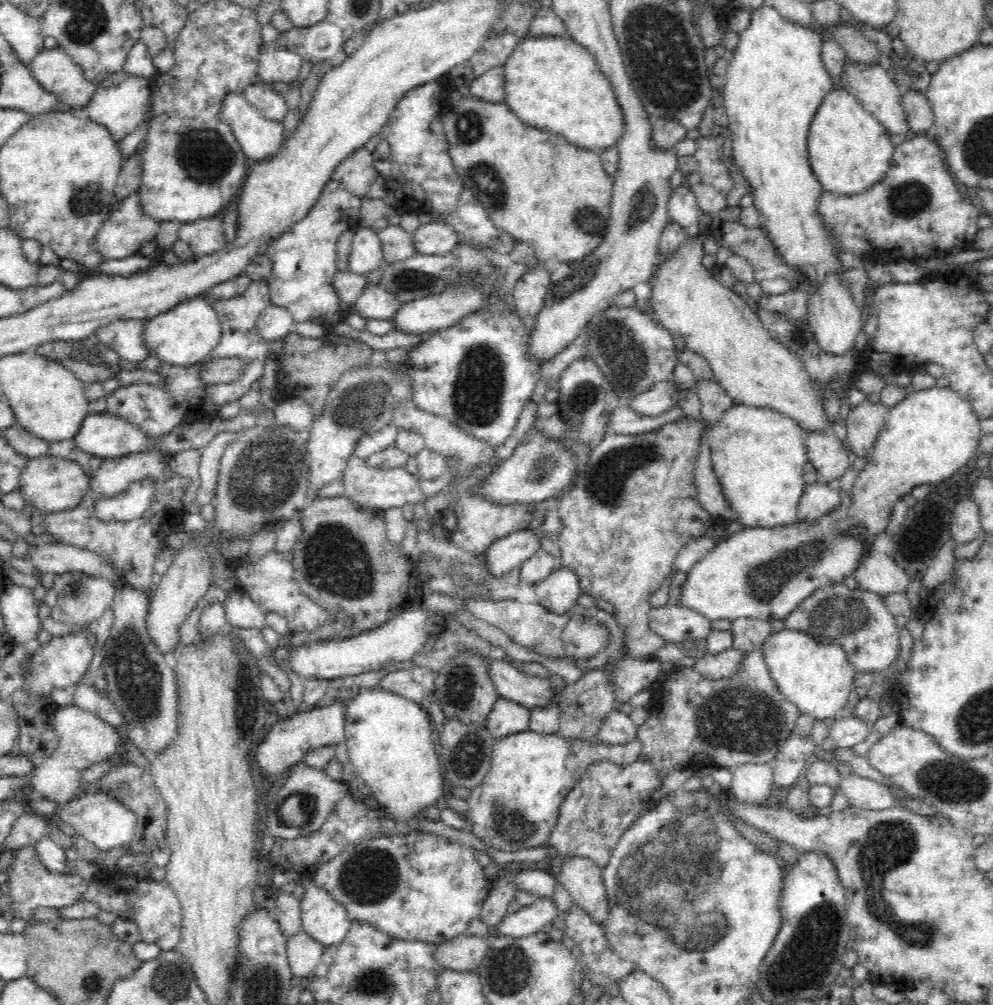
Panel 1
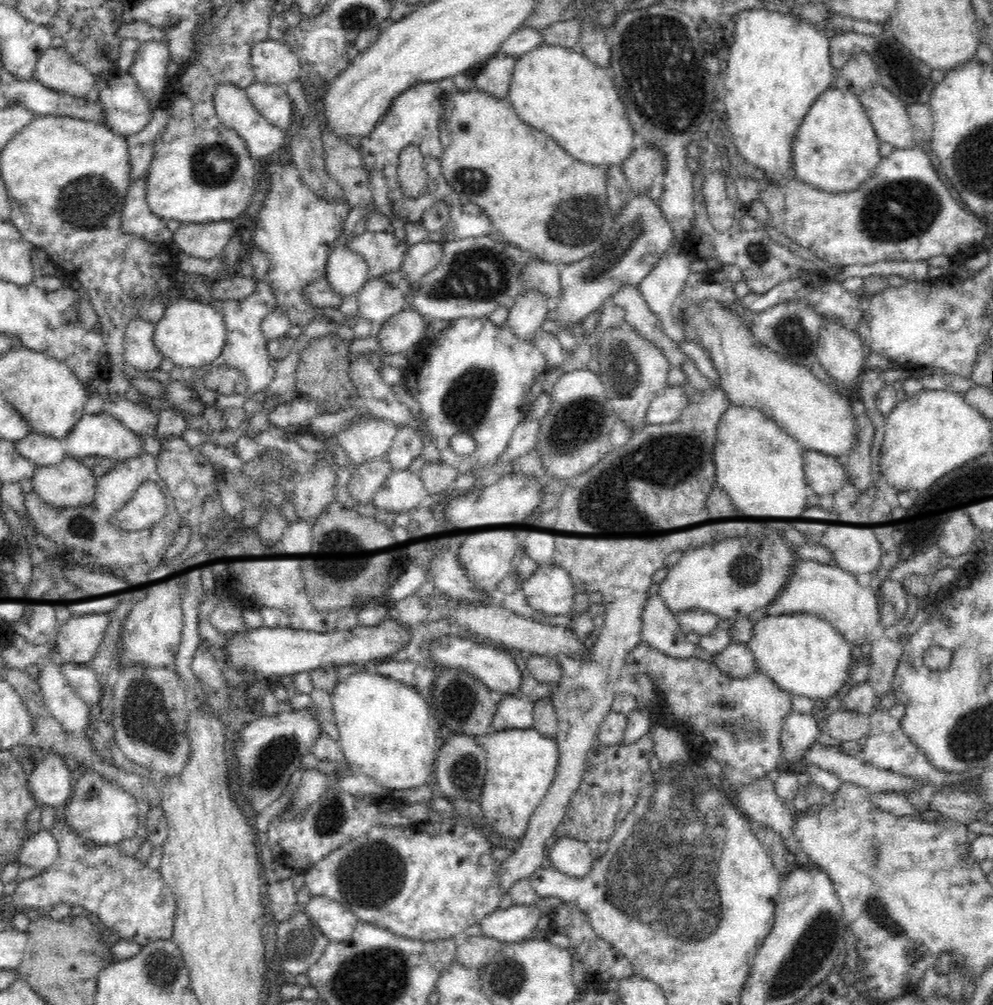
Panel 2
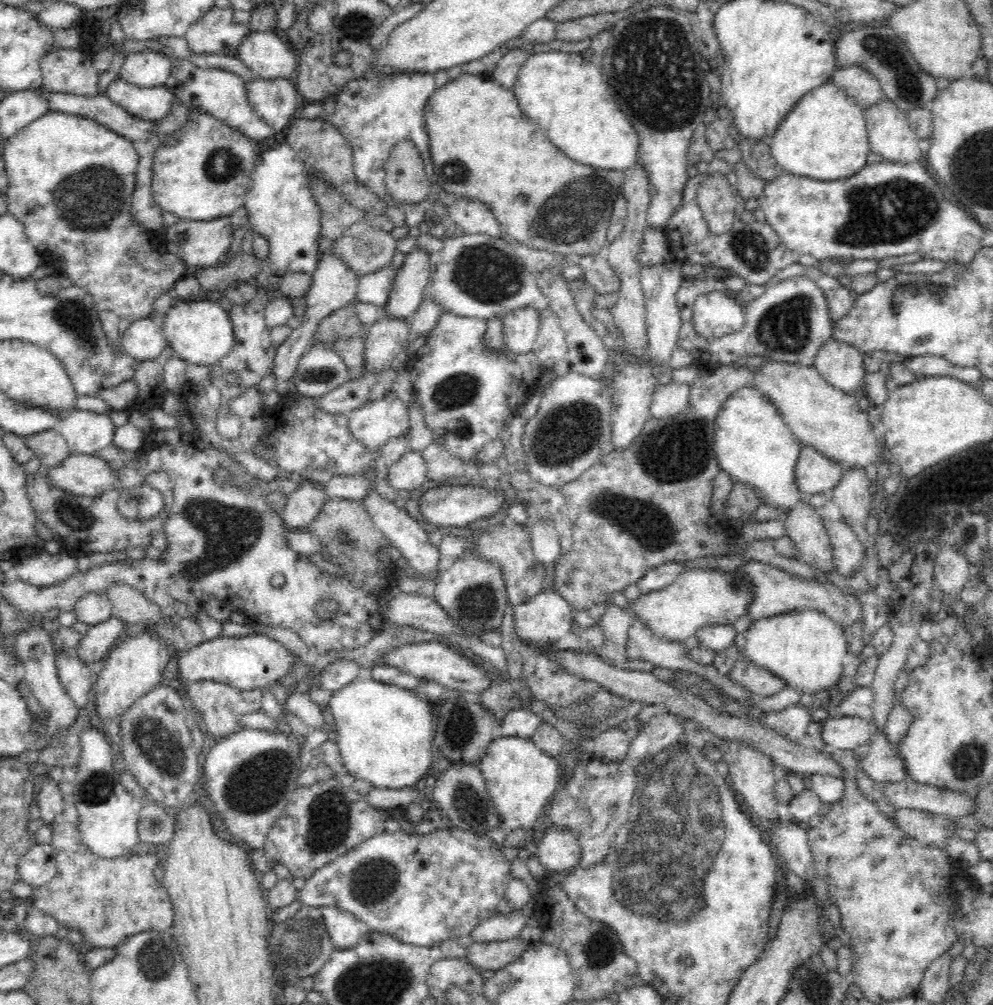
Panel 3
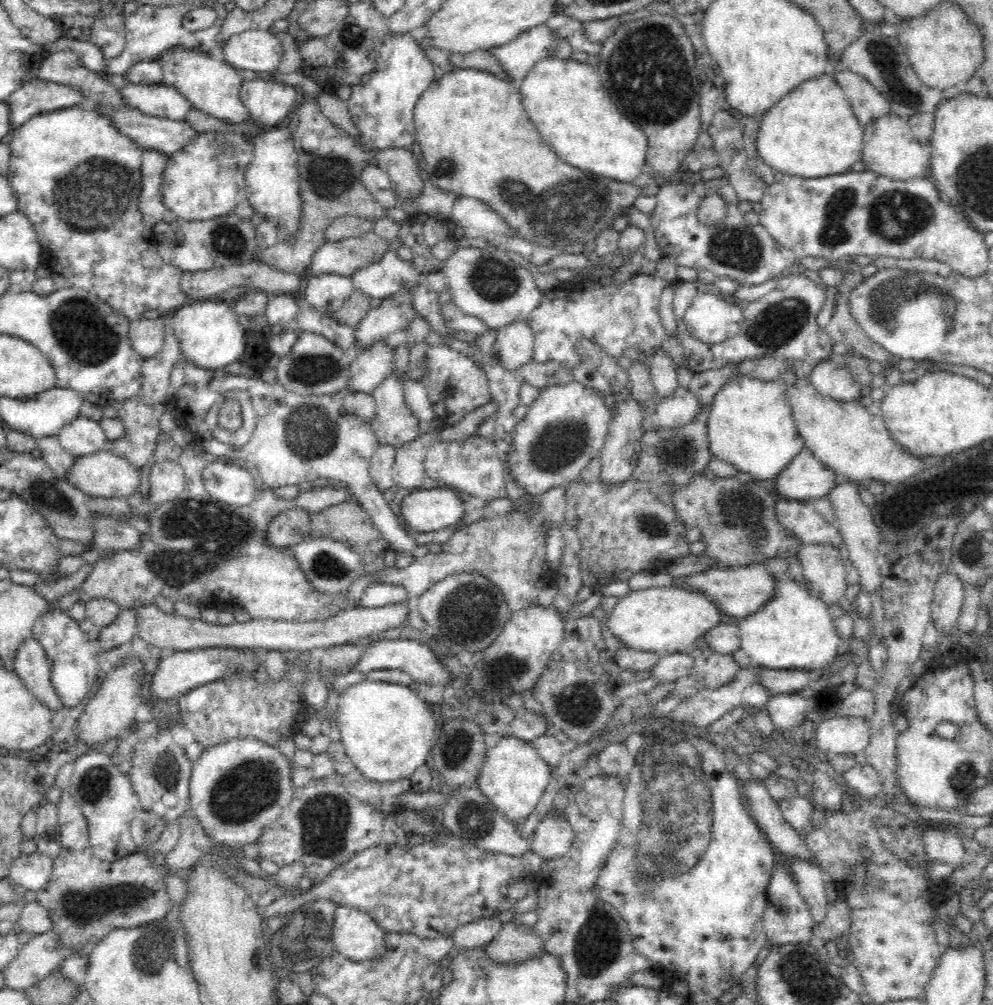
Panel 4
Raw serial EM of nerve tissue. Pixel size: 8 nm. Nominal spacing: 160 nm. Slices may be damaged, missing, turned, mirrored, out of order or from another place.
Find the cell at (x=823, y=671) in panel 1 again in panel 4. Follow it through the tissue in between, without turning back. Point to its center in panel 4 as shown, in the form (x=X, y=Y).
(x=795, y=631)

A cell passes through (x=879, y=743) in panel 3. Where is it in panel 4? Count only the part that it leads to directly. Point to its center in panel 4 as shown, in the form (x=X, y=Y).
(x=864, y=781)

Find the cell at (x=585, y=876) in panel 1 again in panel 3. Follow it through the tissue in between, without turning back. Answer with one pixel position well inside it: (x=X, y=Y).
(x=558, y=849)

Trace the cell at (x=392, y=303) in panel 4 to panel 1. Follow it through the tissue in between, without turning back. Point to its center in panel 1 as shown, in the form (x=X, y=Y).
(x=437, y=237)

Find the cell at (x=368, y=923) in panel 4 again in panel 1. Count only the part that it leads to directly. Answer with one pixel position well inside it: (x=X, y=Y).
(x=323, y=918)

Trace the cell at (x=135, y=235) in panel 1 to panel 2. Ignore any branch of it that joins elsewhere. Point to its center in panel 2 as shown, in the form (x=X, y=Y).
(x=136, y=220)

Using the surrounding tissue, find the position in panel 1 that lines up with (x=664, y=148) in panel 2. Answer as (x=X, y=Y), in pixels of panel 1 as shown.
(x=664, y=144)

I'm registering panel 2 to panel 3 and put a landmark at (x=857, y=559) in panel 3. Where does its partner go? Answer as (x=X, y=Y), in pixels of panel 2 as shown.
(x=856, y=549)

